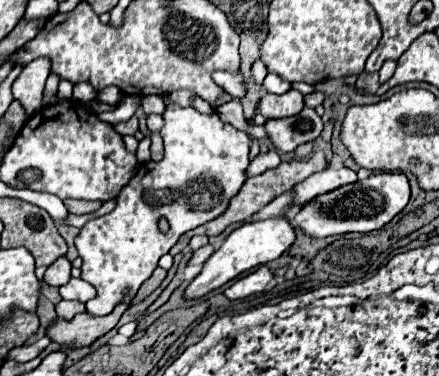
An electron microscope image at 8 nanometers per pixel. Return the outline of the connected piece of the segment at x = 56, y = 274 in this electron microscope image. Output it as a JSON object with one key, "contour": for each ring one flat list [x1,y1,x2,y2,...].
{"contour":[[66,256,58,258,54,264,48,266,48,270,44,274,44,282,48,286,62,286,62,284,66,284,70,280,70,268,72,268,72,264,68,262]]}

